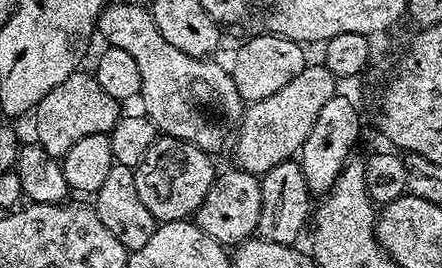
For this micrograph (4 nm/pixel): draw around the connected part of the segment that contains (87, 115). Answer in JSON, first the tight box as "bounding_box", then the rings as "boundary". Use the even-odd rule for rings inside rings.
{"bounding_box":[33,72,121,159],"boundary":[[[76,72],[61,80],[61,84],[57,84],[57,88],[49,92],[49,96],[42,98],[33,111],[38,145],[43,146],[45,152],[49,152],[49,156],[54,158],[62,159],[63,154],[69,152],[69,148],[73,148],[73,144],[77,144],[77,140],[85,136],[110,135],[121,117],[121,103],[101,89],[94,73],[83,73]]]}

